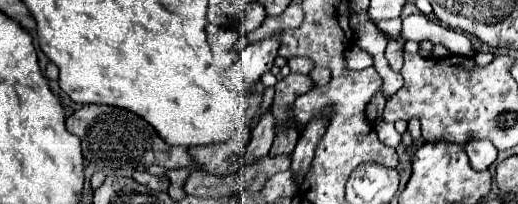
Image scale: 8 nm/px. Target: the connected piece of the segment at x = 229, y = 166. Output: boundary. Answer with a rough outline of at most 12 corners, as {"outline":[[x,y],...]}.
{"outline":[[243,121],[231,139],[189,147],[189,153],[215,175],[241,171],[249,143]]}

